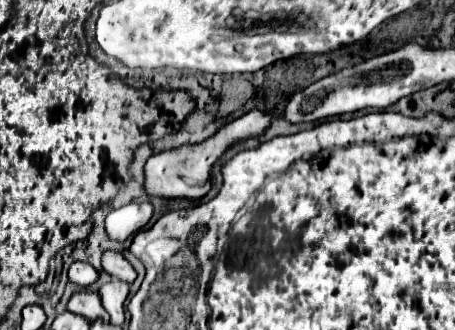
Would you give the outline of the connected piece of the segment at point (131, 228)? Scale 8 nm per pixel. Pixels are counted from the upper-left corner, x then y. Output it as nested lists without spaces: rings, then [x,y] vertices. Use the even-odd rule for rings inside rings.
[[[148,200],[146,202],[130,202],[126,206],[112,210],[106,216],[106,224],[104,224],[108,240],[124,242],[124,240],[132,238],[138,230],[142,230],[146,226],[152,212],[154,212],[154,208]]]

